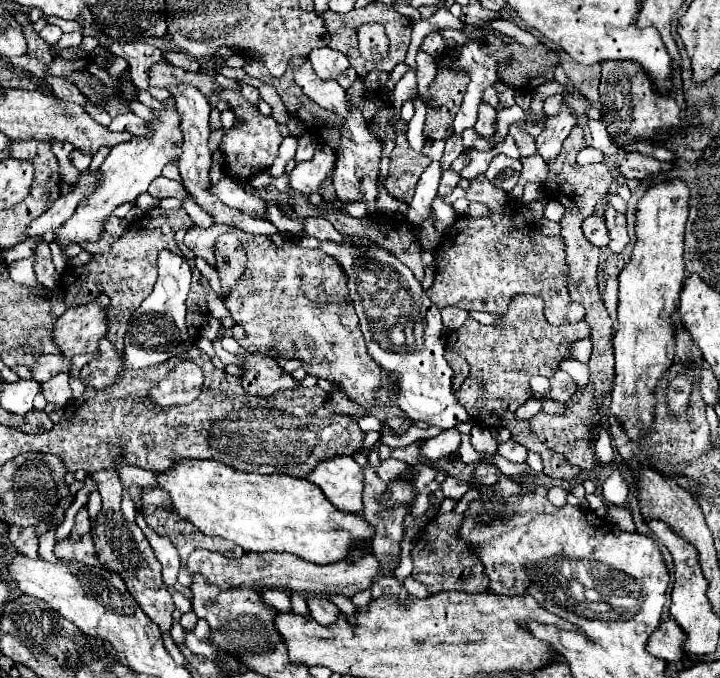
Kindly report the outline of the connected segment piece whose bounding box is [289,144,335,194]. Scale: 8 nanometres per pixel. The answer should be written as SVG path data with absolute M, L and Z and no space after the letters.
M321 144L315 150L315 156L307 162L303 162L303 166L299 164L295 170L291 170L291 186L297 192L303 194L313 194L319 190L319 186L323 184L323 180L335 170L335 156L333 156L333 148L327 144Z

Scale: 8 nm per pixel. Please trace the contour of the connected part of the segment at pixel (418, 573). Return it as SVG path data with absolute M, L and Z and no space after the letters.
M439 514L431 518L421 530L411 550L413 558L413 578L427 586L429 594L439 594L443 590L463 590L463 592L487 592L489 578L483 570L481 558L475 548L471 548L461 536L459 528L463 522L463 514Z

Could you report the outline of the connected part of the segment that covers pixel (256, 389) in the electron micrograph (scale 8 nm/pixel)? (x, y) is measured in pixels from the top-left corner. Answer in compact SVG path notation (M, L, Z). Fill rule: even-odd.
M249 354L243 366L245 374L241 376L243 388L253 396L271 396L277 390L299 388L301 384L285 372L273 358L261 358L257 354Z

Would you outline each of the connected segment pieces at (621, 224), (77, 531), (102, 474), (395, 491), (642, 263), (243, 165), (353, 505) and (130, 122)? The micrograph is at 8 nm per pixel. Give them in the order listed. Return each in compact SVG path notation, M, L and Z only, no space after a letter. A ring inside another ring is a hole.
M607 206L607 208L605 208L605 220L607 220L609 236L611 236L609 248L611 248L611 252L619 254L619 252L623 252L625 246L629 244L629 234L627 234L625 216L619 214L613 206Z
M81 508L81 510L77 512L77 516L75 516L75 526L73 526L73 530L71 530L71 538L73 538L73 540L79 540L81 536L89 534L89 530L91 530L91 526L89 526L87 510Z
M99 470L91 474L91 480L97 484L99 494L103 498L105 510L121 510L121 496L123 496L123 482L117 470Z
M395 480L395 484L389 484L389 492L391 492L391 502L401 502L405 506L409 506L409 502L413 502L415 494L411 492L411 484L407 484L405 480Z
M667 182L667 184L655 184L651 186L645 196L637 204L637 244L631 252L629 264L623 268L619 276L619 324L617 334L613 338L613 350L615 350L615 386L613 386L613 402L611 412L627 426L625 432L629 438L641 436L651 420L653 420L653 388L657 386L659 376L671 366L673 360L673 322L679 320L675 316L675 310L679 306L679 294L685 278L685 266L683 266L683 230L687 222L687 200L689 200L689 188L681 182Z
M221 90L219 98L225 100L233 108L235 116L241 116L245 120L245 124L241 128L229 130L221 140L221 152L225 154L225 168L223 170L229 172L231 176L247 178L247 176L253 176L255 172L261 172L261 170L269 168L273 164L273 160L277 158L279 144L284 139L279 132L279 128L277 128L277 124L275 124L275 120L267 118L259 110L255 110L247 100L243 100L243 96L239 92Z
M353 456L323 460L323 464L319 464L307 478L315 482L339 510L353 514L363 512L365 476L363 466L359 466Z
M135 114L117 116L117 118L109 124L109 128L115 130L115 132L127 130L127 132L131 132L131 134L135 134L135 136L151 136L151 130L149 130L147 122L141 120L139 116L135 116Z

